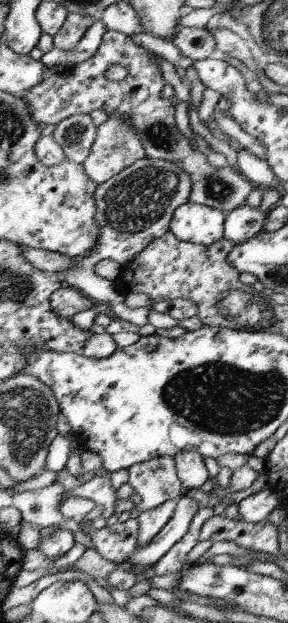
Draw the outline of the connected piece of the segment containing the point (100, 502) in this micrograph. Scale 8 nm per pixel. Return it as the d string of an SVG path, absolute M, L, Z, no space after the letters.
M105 473L103 476L94 476L81 486L71 488L71 490L64 490L58 506L61 506L61 501L65 500L67 496L78 496L91 500L96 506L103 506L106 512L114 509L119 509L116 505L116 491L110 483L110 474Z

